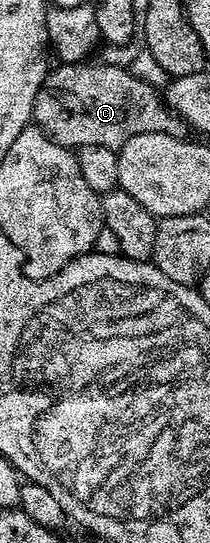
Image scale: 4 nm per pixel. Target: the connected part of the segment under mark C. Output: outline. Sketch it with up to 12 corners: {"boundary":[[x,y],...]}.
{"boundary":[[50,68],[33,121],[55,143],[120,149],[187,126],[128,68]]}

